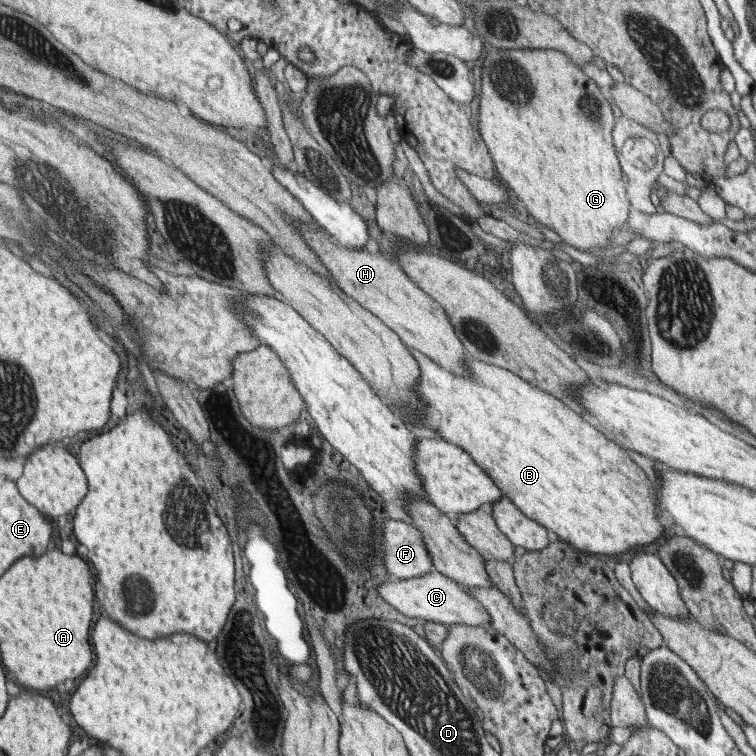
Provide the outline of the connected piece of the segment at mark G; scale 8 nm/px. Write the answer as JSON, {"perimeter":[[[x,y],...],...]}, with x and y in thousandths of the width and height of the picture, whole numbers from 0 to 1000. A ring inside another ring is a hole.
{"perimeter":[[[646,62],[640,74],[640,86],[636,90],[638,119],[635,124],[634,151],[631,152],[632,169],[638,185],[646,192],[647,201],[656,217],[656,230],[665,245],[681,259],[688,262],[701,280],[708,296],[716,296],[733,306],[749,324],[762,331],[780,335],[792,329],[808,328],[807,317],[821,303],[825,303],[832,291],[836,272],[829,261],[828,243],[823,238],[824,228],[815,208],[812,189],[810,189],[810,169],[815,163],[812,149],[804,135],[804,126],[786,106],[774,98],[772,91],[759,85],[751,70],[722,63],[688,63],[683,66]]]}

